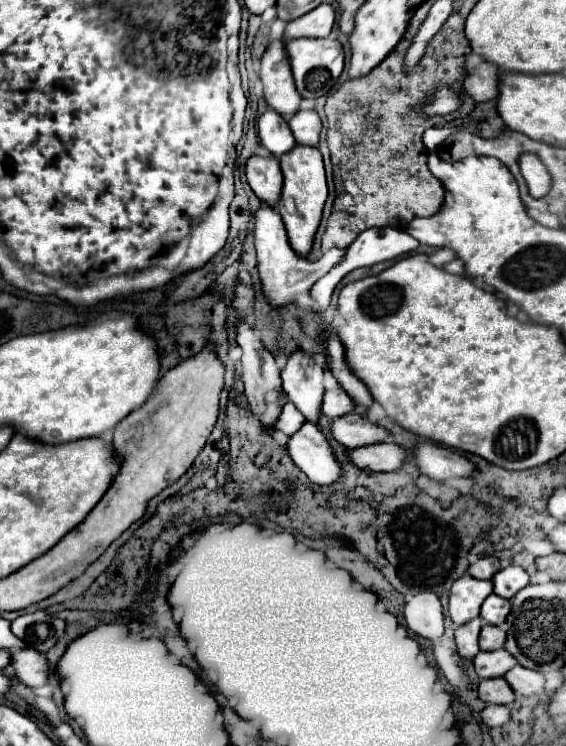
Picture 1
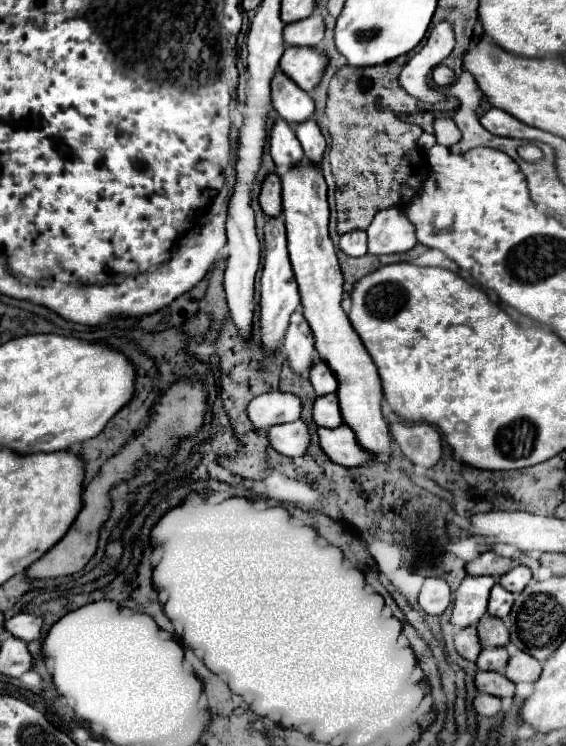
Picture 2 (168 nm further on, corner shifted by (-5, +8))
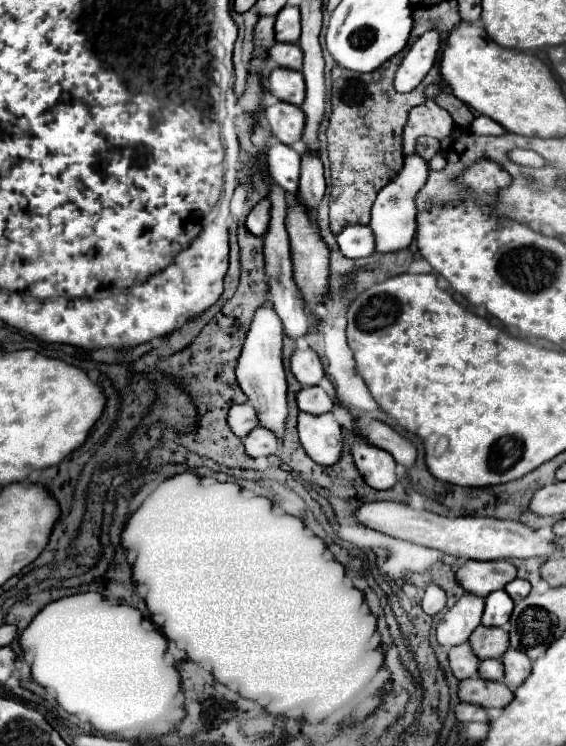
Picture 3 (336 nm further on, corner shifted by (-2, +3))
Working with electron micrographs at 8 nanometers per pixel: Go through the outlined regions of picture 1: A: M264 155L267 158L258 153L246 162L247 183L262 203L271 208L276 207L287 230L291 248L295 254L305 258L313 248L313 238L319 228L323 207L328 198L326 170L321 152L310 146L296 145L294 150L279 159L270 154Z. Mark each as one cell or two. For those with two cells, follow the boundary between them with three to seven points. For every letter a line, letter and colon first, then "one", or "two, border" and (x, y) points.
A: two, border (279, 159), (282, 184), (276, 206)

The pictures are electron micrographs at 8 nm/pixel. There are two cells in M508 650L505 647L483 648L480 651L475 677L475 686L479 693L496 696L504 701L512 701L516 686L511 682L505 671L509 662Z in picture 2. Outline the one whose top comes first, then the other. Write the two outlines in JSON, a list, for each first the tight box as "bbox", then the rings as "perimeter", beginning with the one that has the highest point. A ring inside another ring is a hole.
[{"bbox":[475,647,510,673],"perimeter":[[[505,647],[483,648],[475,662],[477,671],[505,673],[510,657]]]},{"bbox":[475,671,516,701],"perimeter":[[[477,671],[475,686],[479,693],[485,692],[488,695],[496,696],[504,701],[512,701],[515,696],[516,686],[511,682],[505,673],[493,671]]]}]

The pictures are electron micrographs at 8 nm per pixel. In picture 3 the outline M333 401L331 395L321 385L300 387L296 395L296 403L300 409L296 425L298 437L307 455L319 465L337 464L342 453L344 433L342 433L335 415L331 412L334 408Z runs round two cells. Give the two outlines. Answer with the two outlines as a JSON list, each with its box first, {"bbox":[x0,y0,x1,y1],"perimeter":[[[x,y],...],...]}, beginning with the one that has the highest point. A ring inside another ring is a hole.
[{"bbox":[296,385,334,415],"perimeter":[[[321,385],[300,387],[296,395],[296,403],[300,411],[313,415],[331,412],[334,408],[333,401],[331,395]]]},{"bbox":[298,411,344,465],"perimeter":[[[300,411],[298,437],[307,455],[319,465],[337,464],[342,453],[344,433],[332,412],[313,415]]]}]

